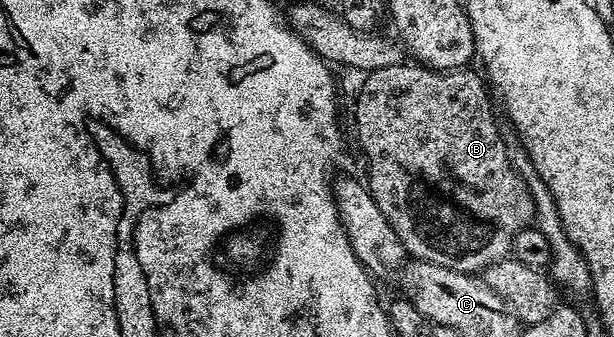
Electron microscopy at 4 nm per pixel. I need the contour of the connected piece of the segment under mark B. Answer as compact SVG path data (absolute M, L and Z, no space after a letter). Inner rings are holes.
M416 62L383 66L362 79L353 120L369 167L368 190L406 253L414 260L447 266L447 270L481 274L512 253L515 238L533 224L535 206L527 182L507 158L502 129L497 129L489 109L490 89L482 73L471 69L435 72Z

